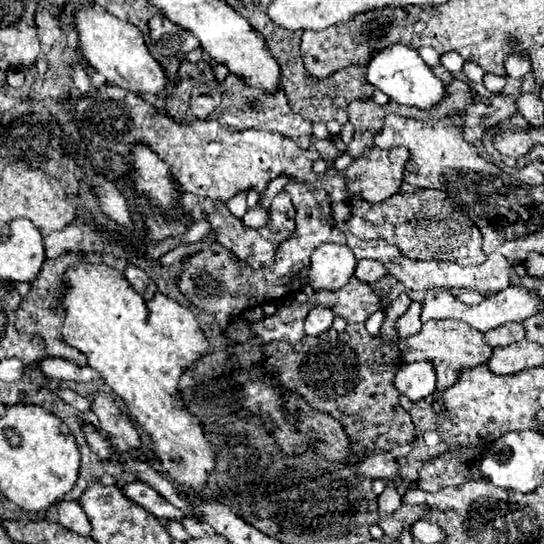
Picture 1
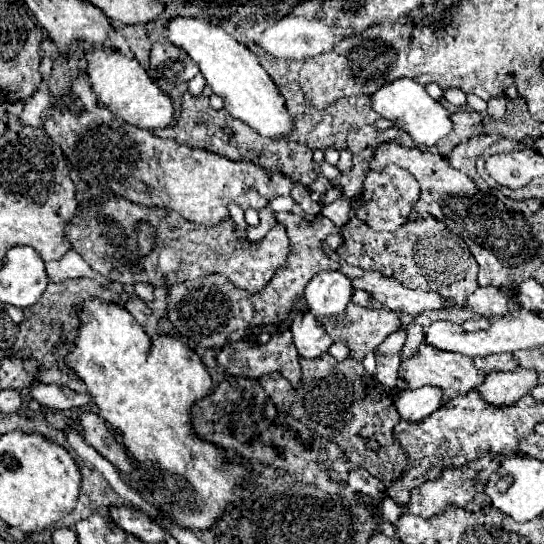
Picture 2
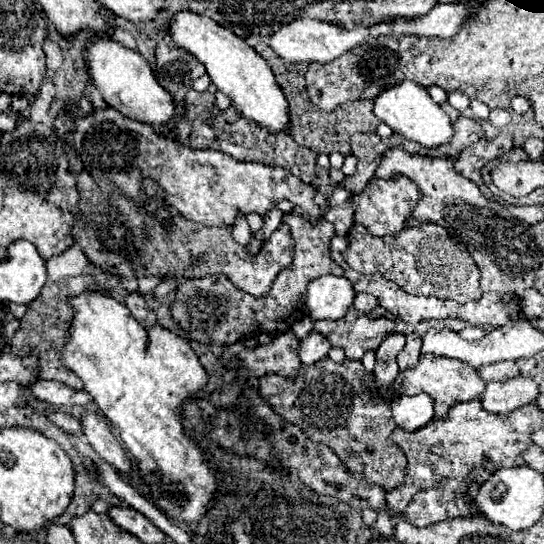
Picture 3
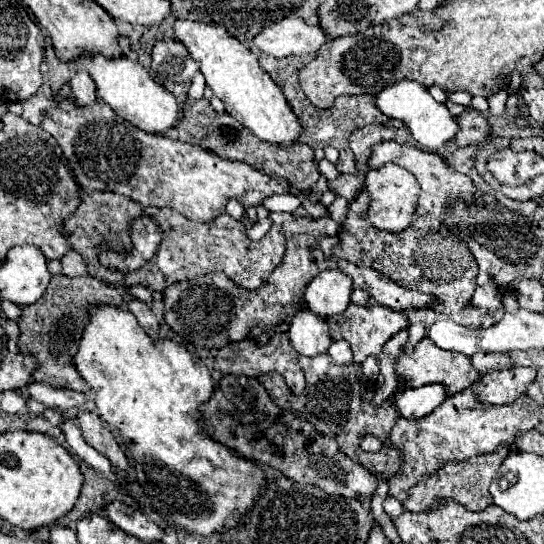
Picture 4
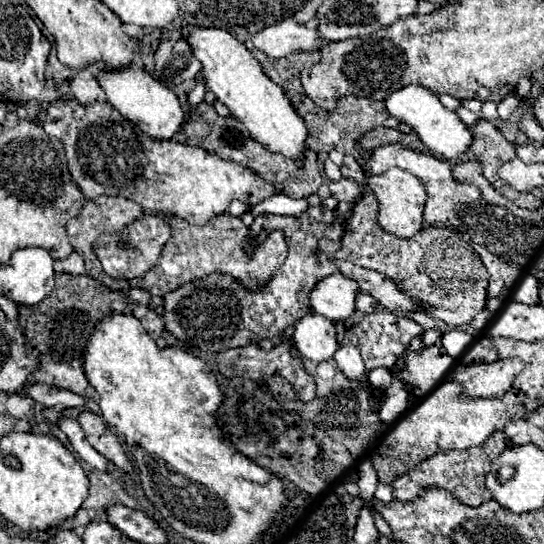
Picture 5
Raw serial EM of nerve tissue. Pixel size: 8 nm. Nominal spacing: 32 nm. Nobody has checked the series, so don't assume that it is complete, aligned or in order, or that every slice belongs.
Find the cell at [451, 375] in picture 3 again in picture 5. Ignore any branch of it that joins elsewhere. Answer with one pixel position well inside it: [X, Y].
[428, 373]

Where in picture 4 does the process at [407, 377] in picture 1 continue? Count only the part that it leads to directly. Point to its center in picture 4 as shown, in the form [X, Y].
[413, 404]

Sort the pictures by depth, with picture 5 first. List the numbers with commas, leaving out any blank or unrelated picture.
5, 4, 2, 3, 1

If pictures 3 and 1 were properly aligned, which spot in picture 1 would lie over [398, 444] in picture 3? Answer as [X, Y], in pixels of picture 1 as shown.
[404, 409]

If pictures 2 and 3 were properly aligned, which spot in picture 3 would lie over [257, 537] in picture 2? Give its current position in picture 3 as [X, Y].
[251, 538]

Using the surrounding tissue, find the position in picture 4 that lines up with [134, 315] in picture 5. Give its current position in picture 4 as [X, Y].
[131, 312]

